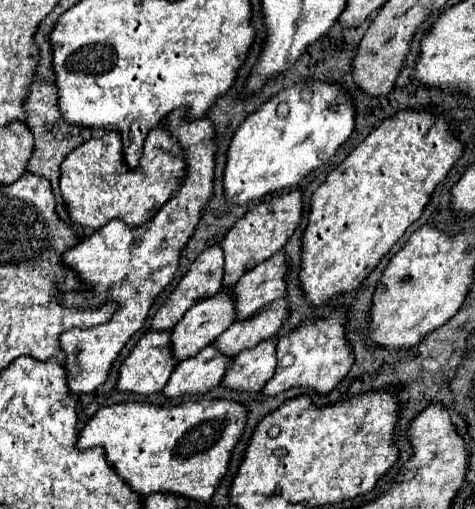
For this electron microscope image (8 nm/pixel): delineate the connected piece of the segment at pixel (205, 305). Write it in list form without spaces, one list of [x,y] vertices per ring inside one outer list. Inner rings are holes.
[[[223,290],[207,300],[197,302],[193,308],[189,308],[185,312],[185,316],[177,322],[177,326],[171,332],[171,354],[177,362],[187,360],[191,356],[195,356],[197,352],[201,352],[205,346],[213,344],[215,338],[225,332],[233,322],[235,322],[235,314],[233,314],[233,300],[229,298],[229,294],[225,294]]]

